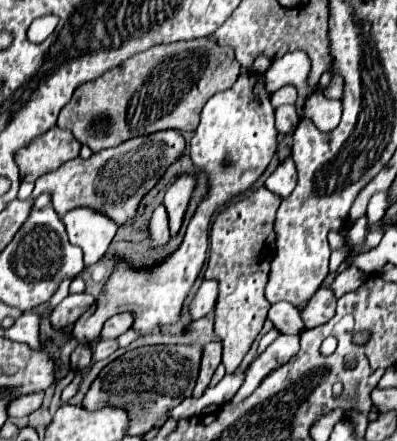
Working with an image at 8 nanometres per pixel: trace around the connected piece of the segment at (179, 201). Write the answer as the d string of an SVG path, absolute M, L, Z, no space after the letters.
M183 176L179 180L175 180L167 194L165 194L165 208L169 212L169 228L171 228L171 234L175 234L179 228L181 228L181 222L183 222L183 216L185 216L185 210L187 210L187 202L189 202L189 196L191 196L191 190L195 186L195 178L193 176Z

